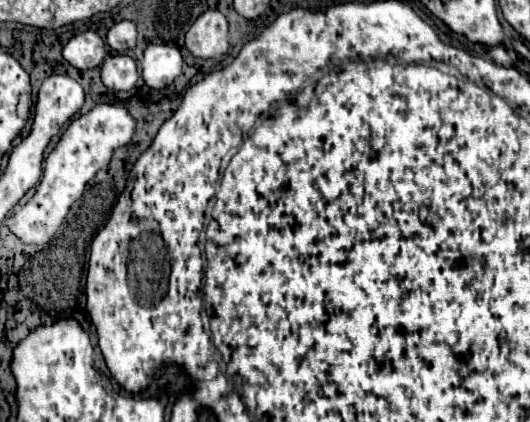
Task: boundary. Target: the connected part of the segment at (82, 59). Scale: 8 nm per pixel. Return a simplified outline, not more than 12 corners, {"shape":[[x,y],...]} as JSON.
{"shape":[[92,30],[76,34],[62,50],[78,70],[100,66],[104,42]]}

